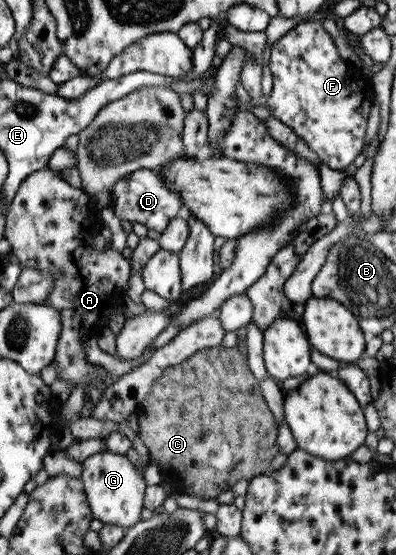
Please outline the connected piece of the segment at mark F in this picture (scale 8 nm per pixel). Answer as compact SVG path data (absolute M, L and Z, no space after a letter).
M306 20L292 27L271 44L269 55L268 68L272 76L272 88L266 103L272 112L271 116L291 128L328 168L338 171L351 168L354 157L363 152L366 118L373 100L370 79L362 74L362 69L344 64L337 54L332 38L318 21Z

